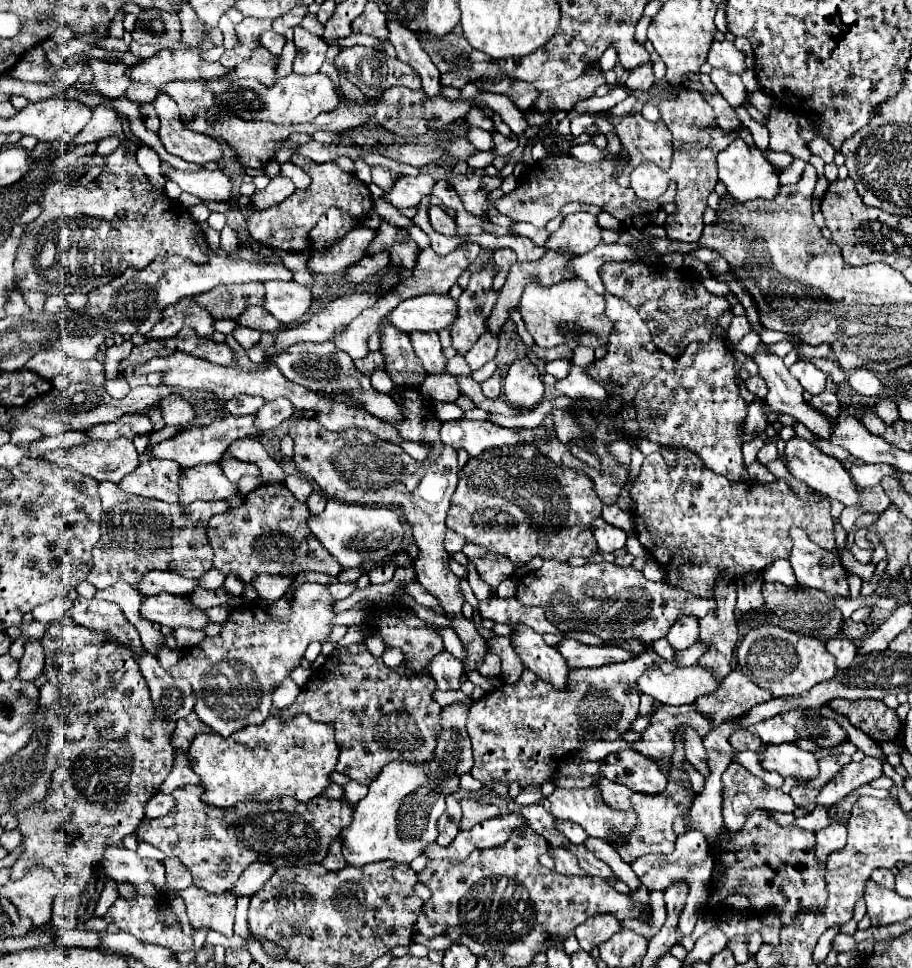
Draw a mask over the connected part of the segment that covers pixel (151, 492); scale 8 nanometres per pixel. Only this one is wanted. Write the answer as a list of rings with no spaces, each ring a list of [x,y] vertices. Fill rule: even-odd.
[[[150,460],[146,464],[140,464],[132,474],[126,474],[118,486],[128,494],[156,498],[162,502],[178,502],[180,482],[182,482],[182,468],[176,462],[172,462],[172,460]]]

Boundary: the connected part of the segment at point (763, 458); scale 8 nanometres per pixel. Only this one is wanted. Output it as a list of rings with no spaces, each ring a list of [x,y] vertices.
[[[770,442],[770,444],[764,444],[762,446],[762,450],[758,452],[758,460],[760,460],[760,464],[768,464],[768,462],[772,462],[772,460],[776,460],[778,458],[778,450],[776,450],[776,444],[774,442]]]

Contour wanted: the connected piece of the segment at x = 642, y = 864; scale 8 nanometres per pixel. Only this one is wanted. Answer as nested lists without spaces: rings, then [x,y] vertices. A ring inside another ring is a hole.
[[[688,830],[684,836],[678,838],[676,850],[672,854],[646,854],[646,856],[634,860],[630,866],[636,872],[636,876],[640,878],[640,882],[649,891],[664,892],[674,880],[686,880],[688,882],[690,894],[688,894],[686,906],[684,906],[684,910],[680,914],[680,924],[678,926],[680,926],[682,934],[690,936],[694,926],[696,926],[698,916],[706,908],[706,902],[708,902],[708,896],[710,896],[710,884],[712,884],[710,874],[712,874],[712,868],[714,868],[714,858],[712,858],[712,852],[708,850],[708,844],[704,842],[704,836],[696,834],[694,830]]]

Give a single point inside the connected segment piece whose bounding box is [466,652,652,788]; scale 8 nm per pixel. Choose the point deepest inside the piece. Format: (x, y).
(519, 731)

